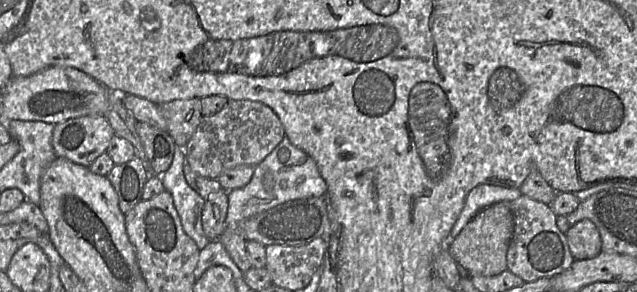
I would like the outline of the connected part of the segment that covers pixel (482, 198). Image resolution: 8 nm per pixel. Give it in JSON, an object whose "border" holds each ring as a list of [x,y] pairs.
{"border":[[[482,184],[474,187],[467,195],[464,206],[456,220],[449,240],[455,238],[467,222],[481,209],[497,202],[511,202],[522,195],[520,189]]]}

